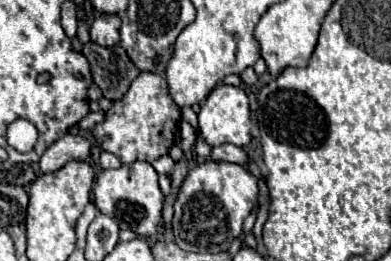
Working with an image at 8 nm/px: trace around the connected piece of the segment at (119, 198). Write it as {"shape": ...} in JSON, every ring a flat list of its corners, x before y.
{"shape":[[134,161,130,165,122,165,112,171,100,171,94,183,94,205,100,213,114,217,120,229,132,229,138,235,150,237,156,233,160,225,164,195,158,187,158,173,146,161]]}

